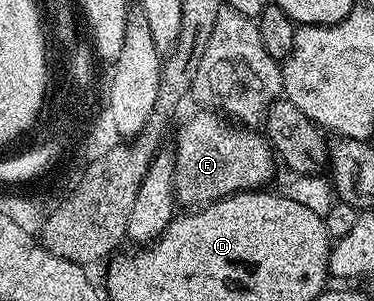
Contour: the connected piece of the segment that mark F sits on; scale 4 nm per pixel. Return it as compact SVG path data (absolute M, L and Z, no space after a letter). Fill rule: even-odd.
M198 110L194 117L178 132L178 141L172 147L174 157L174 194L182 206L201 206L217 200L220 196L231 196L233 192L262 190L274 176L276 153L265 135L256 133L246 126L237 126L225 115L214 110Z

